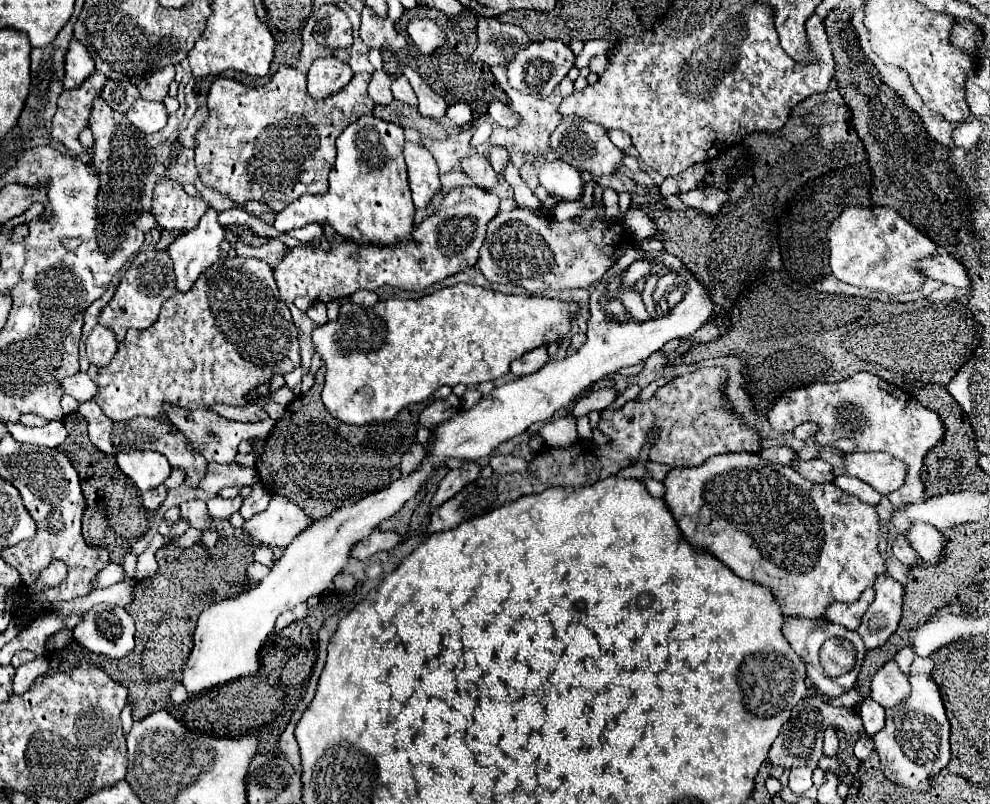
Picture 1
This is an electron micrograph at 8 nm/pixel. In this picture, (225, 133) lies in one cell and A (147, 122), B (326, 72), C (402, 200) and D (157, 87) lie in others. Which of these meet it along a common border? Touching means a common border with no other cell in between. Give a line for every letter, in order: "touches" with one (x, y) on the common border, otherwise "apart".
A: apart
B: touches (325, 97)
C: touches (332, 164)
D: apart

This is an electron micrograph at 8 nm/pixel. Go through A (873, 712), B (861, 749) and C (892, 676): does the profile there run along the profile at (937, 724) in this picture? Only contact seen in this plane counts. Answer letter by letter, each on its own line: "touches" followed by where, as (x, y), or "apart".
A: touches (883, 725)
B: touches (872, 743)
C: touches (906, 698)

